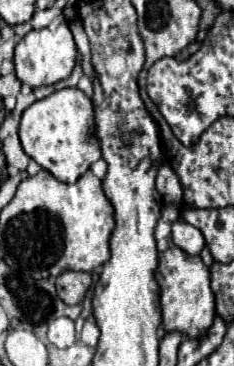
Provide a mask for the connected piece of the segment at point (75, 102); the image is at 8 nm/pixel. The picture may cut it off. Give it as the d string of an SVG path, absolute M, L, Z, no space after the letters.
M77 87L51 93L47 99L35 101L23 111L19 137L23 151L35 159L45 171L63 183L75 183L101 157L95 139L95 109L91 99Z

